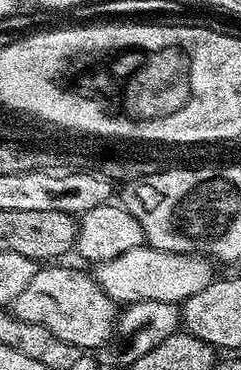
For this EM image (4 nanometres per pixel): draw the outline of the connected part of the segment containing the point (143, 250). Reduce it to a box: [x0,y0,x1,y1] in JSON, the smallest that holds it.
[92,245,216,305]

